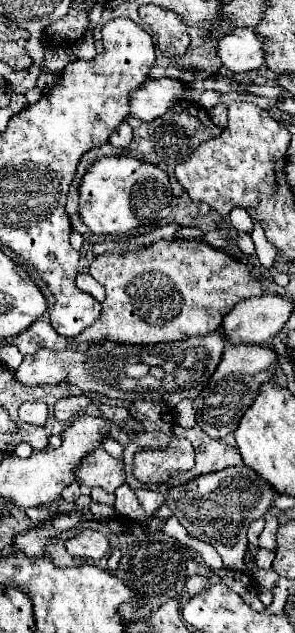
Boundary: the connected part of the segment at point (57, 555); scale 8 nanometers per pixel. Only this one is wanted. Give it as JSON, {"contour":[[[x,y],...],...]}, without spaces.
{"contour":[[[67,532],[63,533],[57,537],[55,543],[47,546],[47,552],[57,567],[77,566],[77,560],[73,559],[65,549],[66,535],[68,535]]]}

